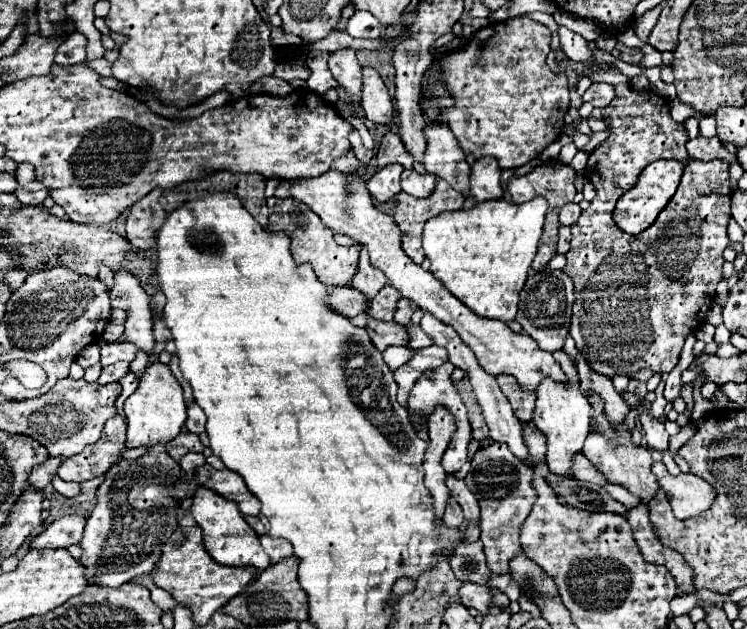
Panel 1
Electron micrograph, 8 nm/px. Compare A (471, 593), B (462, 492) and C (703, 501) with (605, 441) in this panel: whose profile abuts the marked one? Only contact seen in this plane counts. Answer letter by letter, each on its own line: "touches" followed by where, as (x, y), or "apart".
A: apart
B: apart
C: touches (655, 477)

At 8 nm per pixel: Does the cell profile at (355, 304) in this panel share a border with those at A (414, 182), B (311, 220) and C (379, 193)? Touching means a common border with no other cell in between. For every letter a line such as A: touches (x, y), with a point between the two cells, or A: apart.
A: apart
B: touches (342, 286)
C: apart

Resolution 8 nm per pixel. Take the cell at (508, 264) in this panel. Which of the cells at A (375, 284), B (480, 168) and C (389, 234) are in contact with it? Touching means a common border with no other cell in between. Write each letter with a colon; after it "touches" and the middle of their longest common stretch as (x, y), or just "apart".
A: apart
B: touches (491, 198)
C: touches (462, 301)

